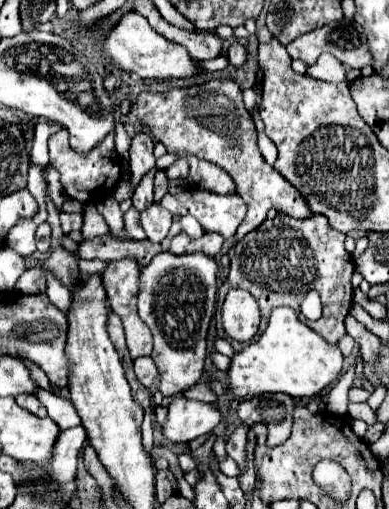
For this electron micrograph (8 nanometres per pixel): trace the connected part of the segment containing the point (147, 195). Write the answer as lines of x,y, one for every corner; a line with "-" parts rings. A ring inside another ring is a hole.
151,169
141,179
141,183
135,187
135,193
133,193
131,201
133,201
137,211
143,211
145,207
149,207
149,203
153,203
153,175
155,175
155,169

